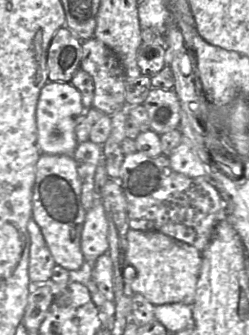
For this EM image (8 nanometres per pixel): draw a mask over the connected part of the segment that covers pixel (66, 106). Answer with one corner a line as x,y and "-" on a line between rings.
48,81
40,91
36,107
37,142
41,153
72,155
78,145
76,118
85,110
81,93
70,82

